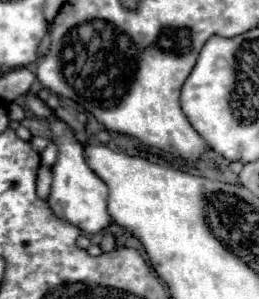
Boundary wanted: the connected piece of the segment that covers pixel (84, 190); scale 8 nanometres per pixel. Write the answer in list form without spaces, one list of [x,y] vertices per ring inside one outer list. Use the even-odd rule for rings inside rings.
[[[30,94],[28,100],[26,100],[26,106],[28,110],[34,114],[34,116],[40,116],[40,118],[46,118],[52,126],[52,134],[54,134],[54,142],[58,144],[60,148],[60,154],[58,154],[58,160],[52,168],[52,192],[48,196],[48,204],[52,206],[52,210],[68,220],[70,224],[78,226],[82,232],[86,234],[94,234],[94,232],[102,232],[106,230],[110,224],[112,224],[112,218],[106,210],[106,198],[108,198],[108,188],[106,184],[88,168],[86,160],[84,160],[84,146],[72,136],[70,132],[70,126],[60,120],[58,116],[52,116],[52,110],[36,96],[36,94]]]

